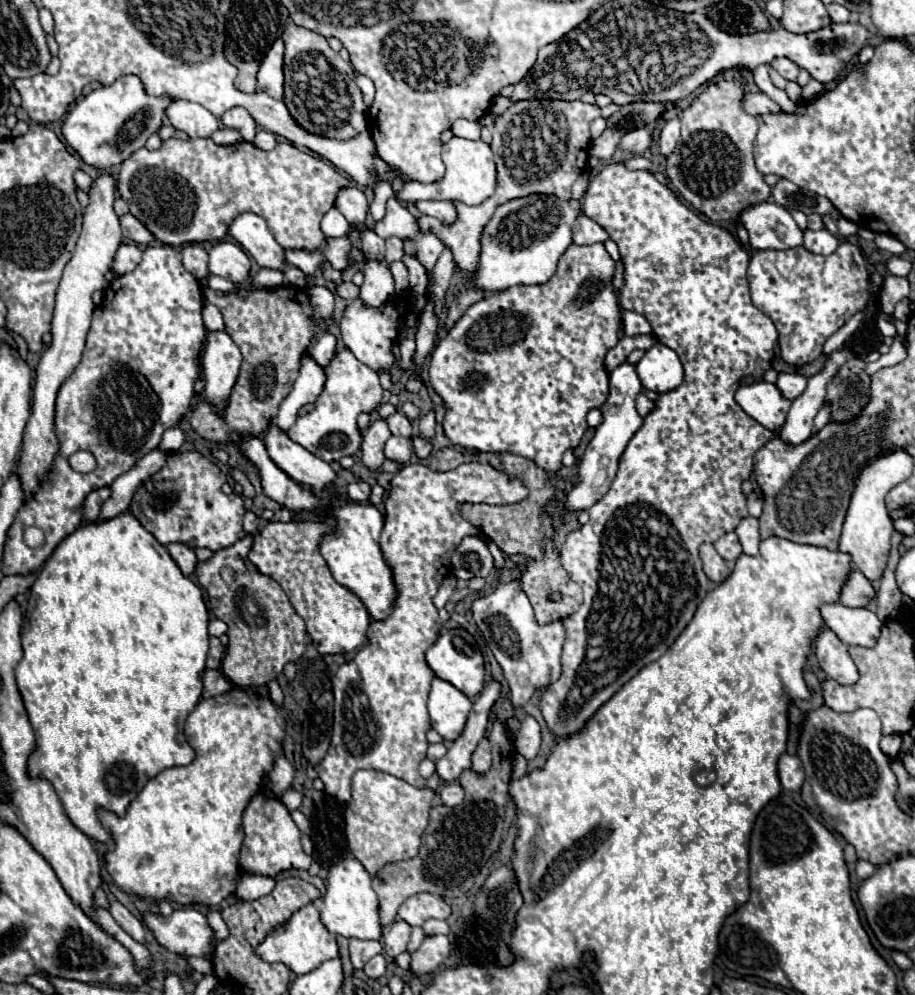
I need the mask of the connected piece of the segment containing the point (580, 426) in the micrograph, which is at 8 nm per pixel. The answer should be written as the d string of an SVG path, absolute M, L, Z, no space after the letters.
M572 243L560 257L558 269L548 283L514 285L510 289L490 293L490 295L482 297L478 303L468 307L468 311L456 321L456 325L446 333L446 337L438 341L436 349L432 351L432 361L430 361L430 383L432 383L434 391L442 397L444 409L446 409L444 433L454 445L460 445L468 451L496 451L496 453L510 451L510 453L532 459L542 469L560 469L562 467L564 451L578 447L584 431L588 429L586 413L594 407L600 407L608 397L608 373L604 369L604 355L608 349L612 349L618 343L618 339L620 339L618 331L620 331L620 319L622 319L618 299L612 291L614 267L616 267L616 263L610 259L610 255L606 253L602 243L584 245L584 247Z

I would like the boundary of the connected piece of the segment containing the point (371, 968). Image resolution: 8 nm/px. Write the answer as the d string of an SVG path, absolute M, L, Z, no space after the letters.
M382 955L372 957L372 959L364 965L364 973L366 973L368 977L372 977L372 979L382 977L382 975L384 975L384 971L386 971L386 959L384 959Z

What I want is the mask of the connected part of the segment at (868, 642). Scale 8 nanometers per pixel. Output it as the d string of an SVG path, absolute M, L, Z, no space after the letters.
M826 603L820 607L824 625L832 629L844 645L874 647L880 635L882 621L866 607L846 607L840 603Z

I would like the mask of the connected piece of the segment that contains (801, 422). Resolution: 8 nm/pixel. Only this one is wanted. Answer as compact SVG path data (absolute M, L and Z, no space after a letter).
M840 347L832 351L826 357L824 369L808 379L806 391L792 401L792 407L786 415L786 423L780 429L782 441L790 445L798 445L812 435L814 417L826 401L826 385L834 379L834 373L838 373L838 369L848 361L848 357L850 357L848 347Z

